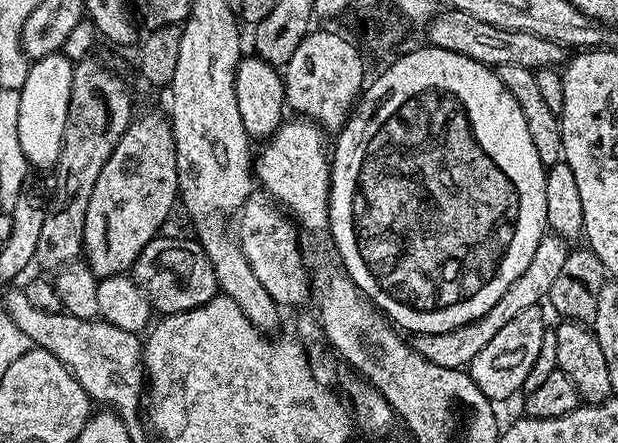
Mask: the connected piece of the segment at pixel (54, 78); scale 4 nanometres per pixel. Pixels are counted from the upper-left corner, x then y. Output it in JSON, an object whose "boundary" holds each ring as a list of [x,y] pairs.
{"boundary":[[[63,52],[35,59],[28,67],[26,80],[19,87],[18,140],[26,152],[29,167],[51,171],[62,152],[66,112],[70,108],[70,84],[74,63]]]}

